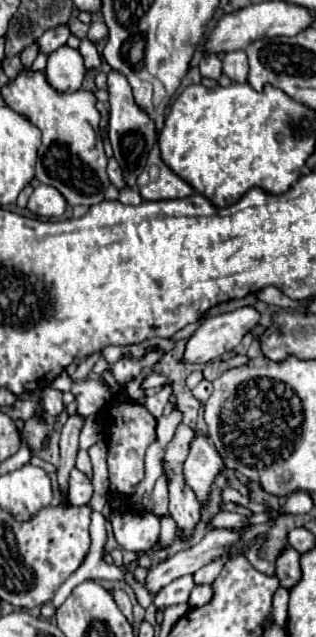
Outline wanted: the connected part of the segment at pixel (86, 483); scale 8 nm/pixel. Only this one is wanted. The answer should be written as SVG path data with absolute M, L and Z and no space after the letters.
M73 469L71 477L69 477L69 487L67 487L65 501L69 505L81 507L81 505L89 505L91 495L93 495L93 483L91 483L91 479L85 473L81 473L79 469Z

